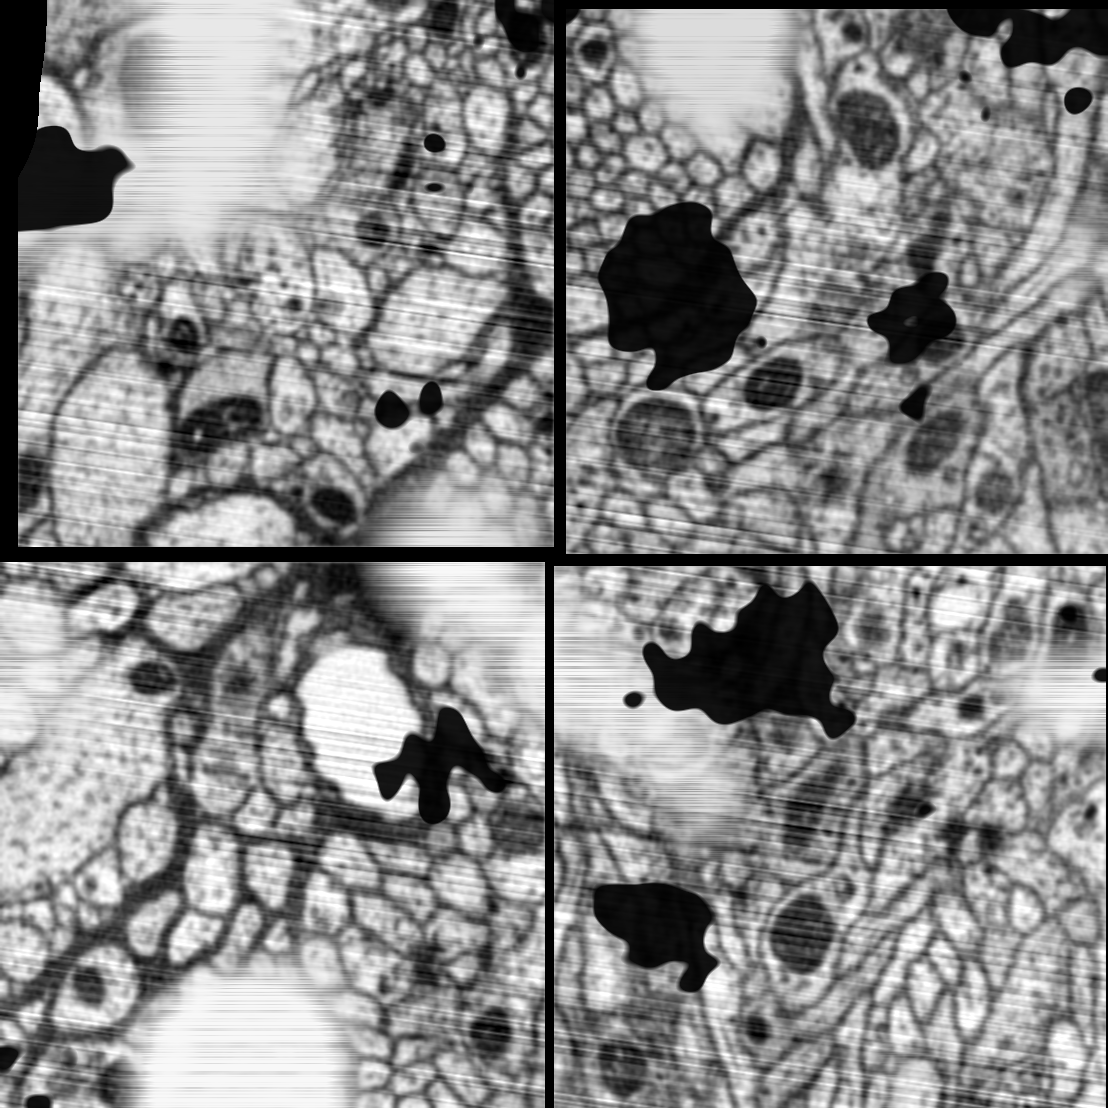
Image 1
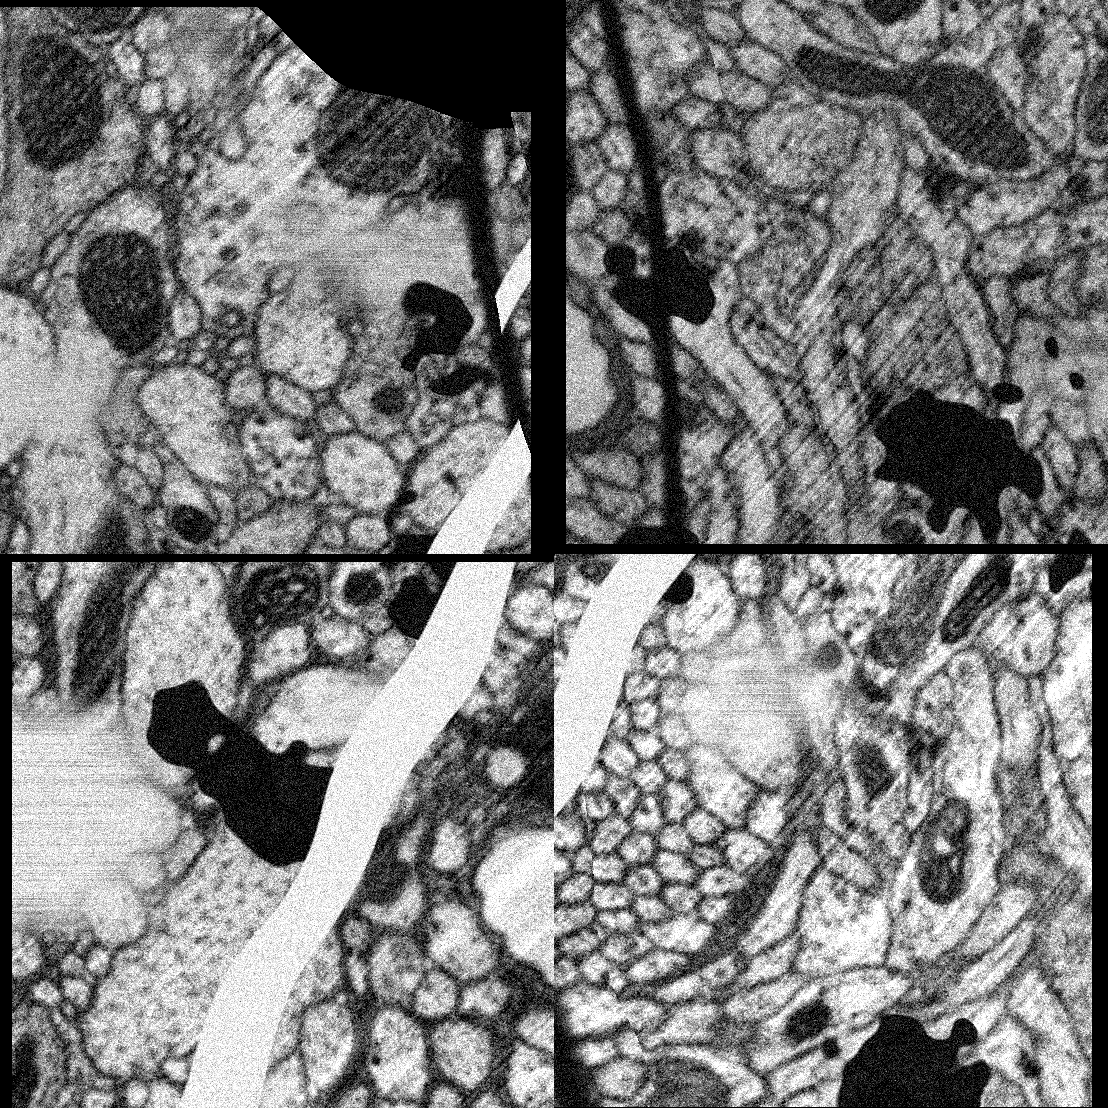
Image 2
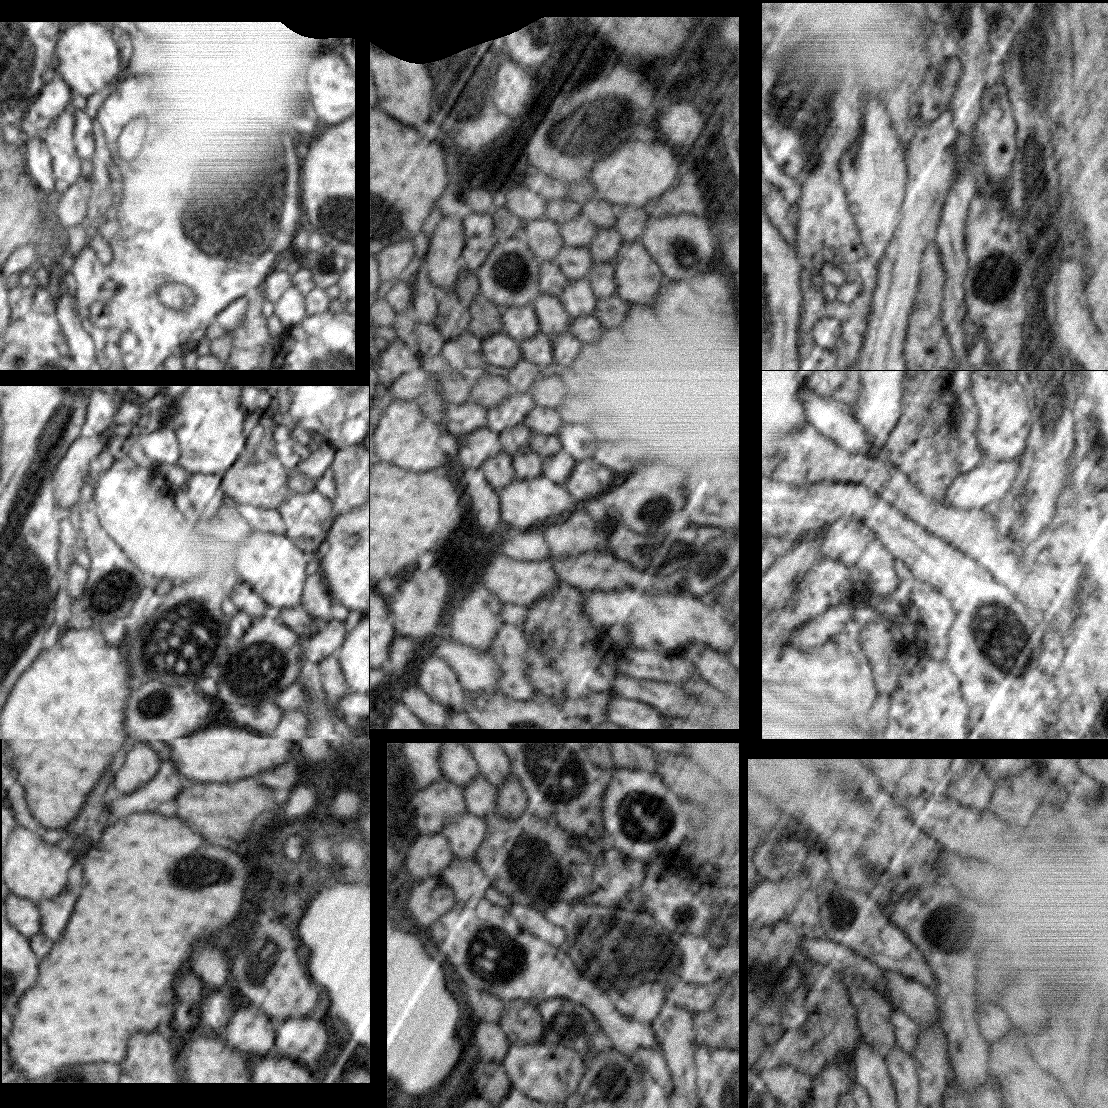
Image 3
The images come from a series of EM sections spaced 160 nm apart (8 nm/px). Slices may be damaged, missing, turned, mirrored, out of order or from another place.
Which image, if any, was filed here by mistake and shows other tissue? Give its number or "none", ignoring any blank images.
none

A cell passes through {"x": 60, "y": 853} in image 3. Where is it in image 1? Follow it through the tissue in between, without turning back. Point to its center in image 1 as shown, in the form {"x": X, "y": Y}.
{"x": 26, "y": 614}

